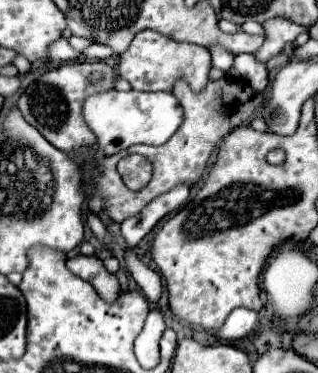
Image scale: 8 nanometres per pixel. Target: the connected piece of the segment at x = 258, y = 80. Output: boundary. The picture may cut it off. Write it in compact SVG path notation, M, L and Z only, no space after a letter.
M242 53L242 55L236 55L234 67L242 75L242 79L246 83L250 83L256 91L264 91L266 89L266 85L268 85L266 63L256 61L254 55L250 55L250 53Z

